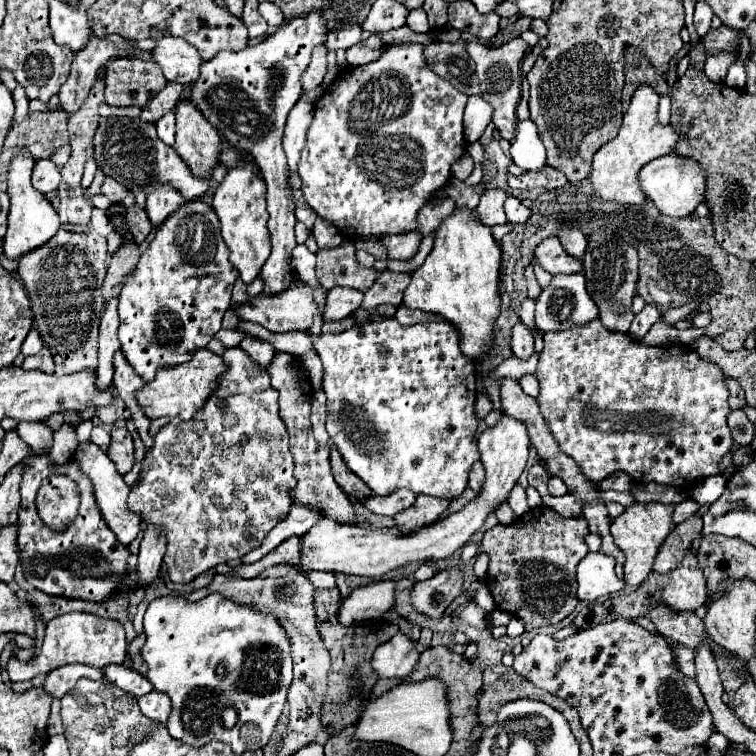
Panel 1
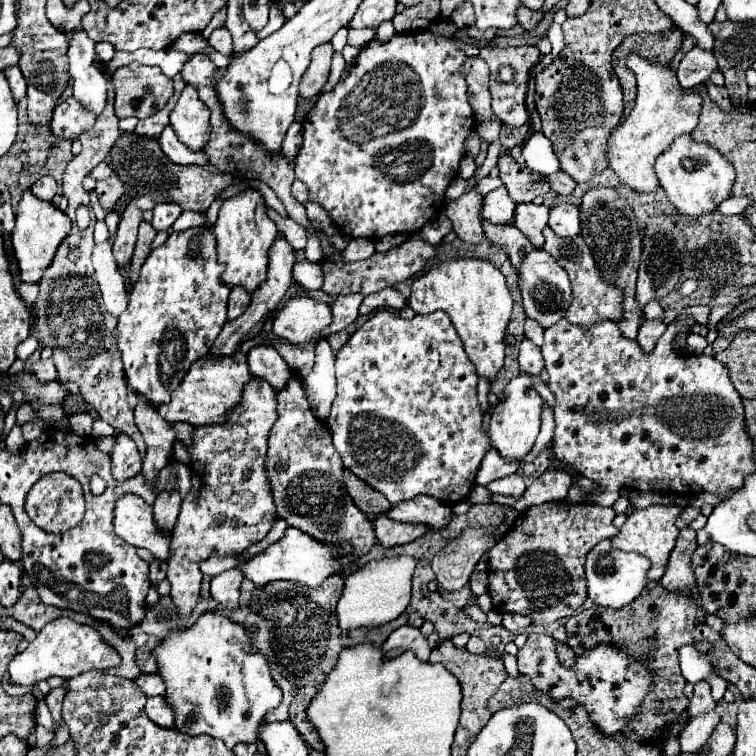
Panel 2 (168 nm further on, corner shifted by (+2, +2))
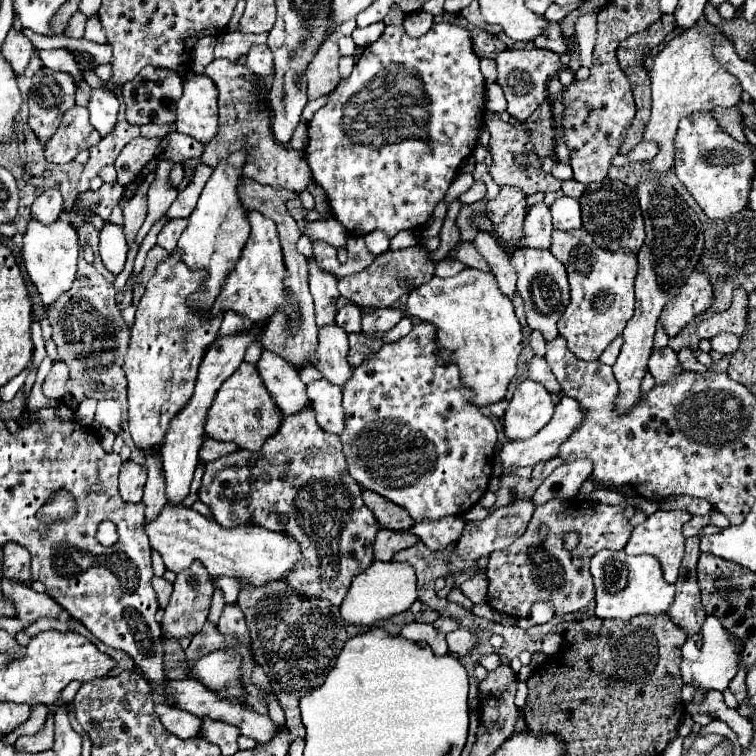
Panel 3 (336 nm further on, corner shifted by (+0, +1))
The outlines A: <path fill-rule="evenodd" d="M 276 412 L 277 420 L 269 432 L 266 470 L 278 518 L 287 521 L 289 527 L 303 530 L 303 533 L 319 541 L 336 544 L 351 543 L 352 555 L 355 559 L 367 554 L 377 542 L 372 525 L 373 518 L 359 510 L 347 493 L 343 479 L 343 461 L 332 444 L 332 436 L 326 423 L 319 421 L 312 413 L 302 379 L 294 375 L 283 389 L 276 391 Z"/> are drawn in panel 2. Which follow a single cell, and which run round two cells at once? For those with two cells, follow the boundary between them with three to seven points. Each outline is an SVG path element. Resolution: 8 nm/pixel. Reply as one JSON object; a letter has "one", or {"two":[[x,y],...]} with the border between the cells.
{"A":"one"}

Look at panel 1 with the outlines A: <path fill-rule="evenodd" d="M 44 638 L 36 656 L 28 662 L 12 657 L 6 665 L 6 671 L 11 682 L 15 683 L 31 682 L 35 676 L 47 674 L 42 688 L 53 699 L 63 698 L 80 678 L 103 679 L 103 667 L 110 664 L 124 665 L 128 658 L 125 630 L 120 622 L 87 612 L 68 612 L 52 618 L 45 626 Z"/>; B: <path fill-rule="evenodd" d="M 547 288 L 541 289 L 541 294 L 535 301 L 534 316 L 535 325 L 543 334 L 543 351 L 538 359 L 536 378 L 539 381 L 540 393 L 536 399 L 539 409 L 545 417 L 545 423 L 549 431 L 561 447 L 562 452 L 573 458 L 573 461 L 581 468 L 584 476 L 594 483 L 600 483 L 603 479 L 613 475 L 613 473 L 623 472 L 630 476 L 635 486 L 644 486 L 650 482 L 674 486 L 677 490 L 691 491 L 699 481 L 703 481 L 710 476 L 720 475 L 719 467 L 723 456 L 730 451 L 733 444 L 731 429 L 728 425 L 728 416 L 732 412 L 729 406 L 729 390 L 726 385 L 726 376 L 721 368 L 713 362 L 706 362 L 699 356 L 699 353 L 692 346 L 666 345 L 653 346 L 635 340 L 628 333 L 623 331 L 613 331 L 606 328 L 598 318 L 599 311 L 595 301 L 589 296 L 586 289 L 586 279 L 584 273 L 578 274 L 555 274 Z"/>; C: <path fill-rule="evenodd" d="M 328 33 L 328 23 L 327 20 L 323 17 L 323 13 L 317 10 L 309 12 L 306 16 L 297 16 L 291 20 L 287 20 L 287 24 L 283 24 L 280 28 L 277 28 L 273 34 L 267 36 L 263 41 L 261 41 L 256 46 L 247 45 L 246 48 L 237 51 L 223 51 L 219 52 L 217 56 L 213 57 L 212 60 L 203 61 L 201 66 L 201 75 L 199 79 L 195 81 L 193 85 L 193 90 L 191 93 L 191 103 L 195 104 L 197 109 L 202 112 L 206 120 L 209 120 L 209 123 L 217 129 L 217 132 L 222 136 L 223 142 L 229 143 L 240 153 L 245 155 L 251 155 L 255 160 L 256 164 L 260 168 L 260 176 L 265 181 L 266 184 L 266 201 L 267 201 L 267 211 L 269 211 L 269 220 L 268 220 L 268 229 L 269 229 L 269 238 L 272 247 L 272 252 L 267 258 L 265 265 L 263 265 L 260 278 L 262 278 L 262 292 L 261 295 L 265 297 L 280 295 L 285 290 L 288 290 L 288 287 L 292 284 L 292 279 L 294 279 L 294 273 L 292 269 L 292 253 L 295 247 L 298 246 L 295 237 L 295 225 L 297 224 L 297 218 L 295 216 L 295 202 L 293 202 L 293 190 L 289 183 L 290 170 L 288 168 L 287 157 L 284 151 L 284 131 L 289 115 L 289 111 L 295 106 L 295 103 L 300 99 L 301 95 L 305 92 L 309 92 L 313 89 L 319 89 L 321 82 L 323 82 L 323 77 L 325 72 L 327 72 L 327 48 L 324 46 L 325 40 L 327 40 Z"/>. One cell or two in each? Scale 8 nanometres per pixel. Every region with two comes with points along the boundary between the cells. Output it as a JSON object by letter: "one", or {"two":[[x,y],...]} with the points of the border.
{"A":{"two":[[101,668],[75,662],[57,667],[47,675]]},"B":{"two":[[597,318],[595,317],[587,323],[573,324],[563,329],[544,331]]},"C":{"two":[[323,45],[319,44],[312,50],[309,63],[301,75],[301,87],[304,90]]}}

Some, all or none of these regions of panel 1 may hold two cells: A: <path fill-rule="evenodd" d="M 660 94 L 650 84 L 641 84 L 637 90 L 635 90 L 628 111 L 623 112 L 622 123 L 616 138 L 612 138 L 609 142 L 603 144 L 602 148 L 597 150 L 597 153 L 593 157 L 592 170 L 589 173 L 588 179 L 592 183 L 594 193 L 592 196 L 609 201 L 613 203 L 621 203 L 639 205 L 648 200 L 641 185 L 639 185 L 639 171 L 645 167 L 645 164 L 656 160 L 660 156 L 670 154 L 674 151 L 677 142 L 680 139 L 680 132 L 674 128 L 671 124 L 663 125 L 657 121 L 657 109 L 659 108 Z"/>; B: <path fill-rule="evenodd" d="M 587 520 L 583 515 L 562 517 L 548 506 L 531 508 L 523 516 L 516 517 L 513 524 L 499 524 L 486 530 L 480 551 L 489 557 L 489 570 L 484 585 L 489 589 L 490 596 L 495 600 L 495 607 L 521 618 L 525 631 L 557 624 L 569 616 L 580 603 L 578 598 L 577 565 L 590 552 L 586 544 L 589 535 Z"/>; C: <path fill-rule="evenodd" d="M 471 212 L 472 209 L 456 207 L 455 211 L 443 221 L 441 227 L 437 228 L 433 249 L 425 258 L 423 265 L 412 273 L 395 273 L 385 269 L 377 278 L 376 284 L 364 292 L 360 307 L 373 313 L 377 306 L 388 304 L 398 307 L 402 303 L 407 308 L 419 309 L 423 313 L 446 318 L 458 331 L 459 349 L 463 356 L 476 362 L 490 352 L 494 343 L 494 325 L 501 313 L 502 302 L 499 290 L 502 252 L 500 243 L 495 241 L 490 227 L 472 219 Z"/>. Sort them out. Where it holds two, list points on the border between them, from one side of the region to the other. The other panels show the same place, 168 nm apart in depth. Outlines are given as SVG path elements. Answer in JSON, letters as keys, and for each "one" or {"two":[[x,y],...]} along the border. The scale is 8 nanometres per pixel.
{"A":"one","B":"one","C":{"two":[[410,273],[409,282],[403,291],[402,302]]}}

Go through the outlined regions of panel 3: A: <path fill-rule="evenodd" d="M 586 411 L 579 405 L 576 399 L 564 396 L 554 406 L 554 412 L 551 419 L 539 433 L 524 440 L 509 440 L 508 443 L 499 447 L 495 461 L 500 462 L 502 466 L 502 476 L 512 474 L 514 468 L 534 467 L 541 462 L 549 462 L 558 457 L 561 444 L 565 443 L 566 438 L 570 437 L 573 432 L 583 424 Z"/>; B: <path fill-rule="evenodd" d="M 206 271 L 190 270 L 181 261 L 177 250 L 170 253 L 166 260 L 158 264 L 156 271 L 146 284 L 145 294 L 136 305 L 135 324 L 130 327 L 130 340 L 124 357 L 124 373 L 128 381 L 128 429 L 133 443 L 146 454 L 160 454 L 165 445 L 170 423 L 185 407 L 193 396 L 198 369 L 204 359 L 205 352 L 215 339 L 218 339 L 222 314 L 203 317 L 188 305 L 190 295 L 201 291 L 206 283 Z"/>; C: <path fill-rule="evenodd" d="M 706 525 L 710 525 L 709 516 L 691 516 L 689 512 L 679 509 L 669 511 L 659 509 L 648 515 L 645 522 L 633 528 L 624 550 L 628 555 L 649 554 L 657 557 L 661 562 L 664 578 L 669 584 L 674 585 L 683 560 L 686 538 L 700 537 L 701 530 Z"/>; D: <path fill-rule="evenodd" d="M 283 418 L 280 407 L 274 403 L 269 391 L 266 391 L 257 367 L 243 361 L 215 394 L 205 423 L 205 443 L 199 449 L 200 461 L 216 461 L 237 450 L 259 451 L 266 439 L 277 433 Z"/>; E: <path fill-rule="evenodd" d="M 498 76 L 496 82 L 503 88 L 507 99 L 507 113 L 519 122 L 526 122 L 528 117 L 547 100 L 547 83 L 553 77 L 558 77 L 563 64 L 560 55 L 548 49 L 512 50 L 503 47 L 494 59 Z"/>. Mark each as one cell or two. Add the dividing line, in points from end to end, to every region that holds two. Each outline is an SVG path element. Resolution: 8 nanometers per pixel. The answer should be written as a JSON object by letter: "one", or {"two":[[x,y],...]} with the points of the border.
{"A":"one","B":"one","C":{"two":[[692,517],[682,527],[682,534],[686,537]]},"D":{"two":[[206,436],[208,435],[215,440],[229,440],[239,449]]},"E":"one"}

